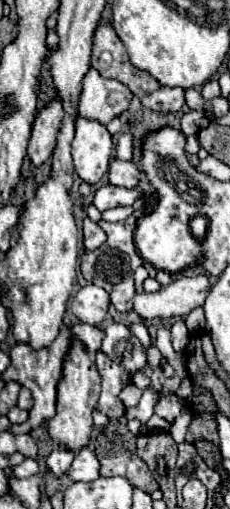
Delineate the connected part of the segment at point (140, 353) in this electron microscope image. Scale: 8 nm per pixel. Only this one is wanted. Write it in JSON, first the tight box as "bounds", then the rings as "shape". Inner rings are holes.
{"bounds":[100,324,146,372],"shape":[[[124,324],[106,326],[106,338],[102,340],[100,350],[110,360],[118,362],[120,366],[128,368],[130,372],[136,372],[146,366],[146,352],[140,340]]]}

